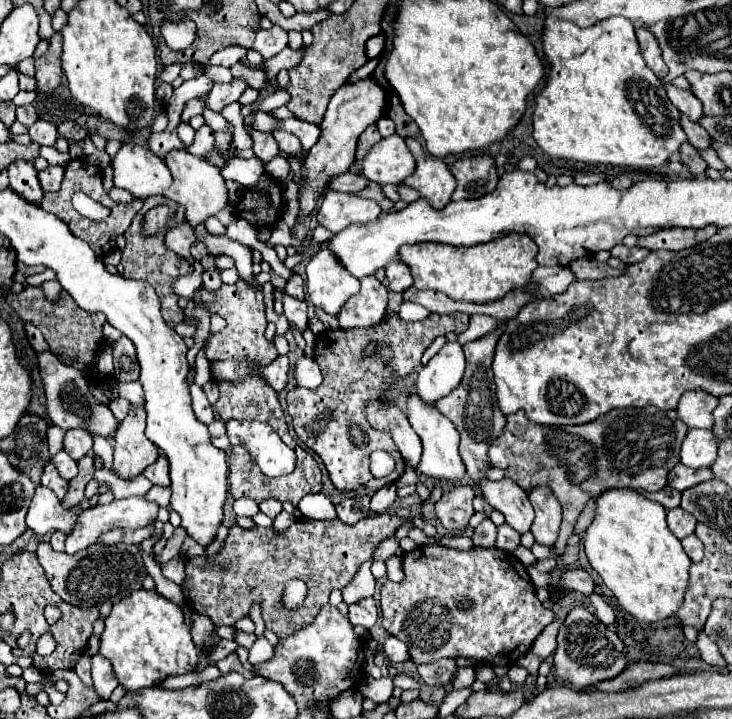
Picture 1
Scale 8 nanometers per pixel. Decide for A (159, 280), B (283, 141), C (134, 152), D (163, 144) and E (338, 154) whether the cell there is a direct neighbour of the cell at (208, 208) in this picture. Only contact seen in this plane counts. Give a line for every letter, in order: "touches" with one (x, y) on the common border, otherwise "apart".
A: touches (168, 199)
B: apart
C: touches (171, 175)
D: touches (172, 151)
E: apart

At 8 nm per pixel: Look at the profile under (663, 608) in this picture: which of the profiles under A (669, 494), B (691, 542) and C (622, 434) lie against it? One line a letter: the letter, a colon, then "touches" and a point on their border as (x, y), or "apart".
A: touches (651, 499)
B: touches (685, 552)
C: touches (617, 487)

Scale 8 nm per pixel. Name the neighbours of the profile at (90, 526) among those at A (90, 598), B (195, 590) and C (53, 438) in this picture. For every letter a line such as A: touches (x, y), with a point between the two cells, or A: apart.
A: touches (79, 550)
B: apart
C: apart

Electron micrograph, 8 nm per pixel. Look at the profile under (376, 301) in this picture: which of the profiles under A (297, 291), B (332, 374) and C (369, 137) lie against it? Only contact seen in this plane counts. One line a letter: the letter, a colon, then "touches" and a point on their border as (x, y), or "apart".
A: apart
B: touches (364, 327)
C: apart

